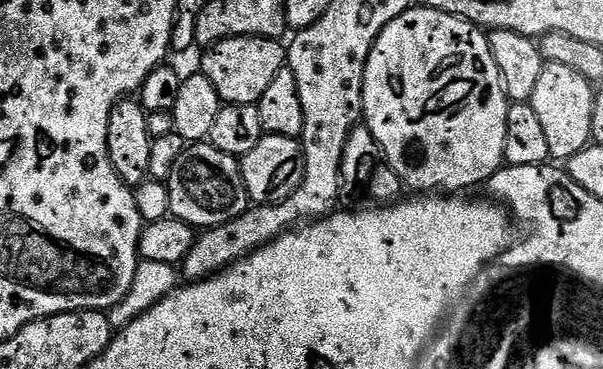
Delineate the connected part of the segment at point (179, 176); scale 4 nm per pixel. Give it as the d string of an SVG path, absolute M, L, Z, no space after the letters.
M193 142L188 145L185 152L179 154L175 166L171 166L171 174L167 183L169 185L170 213L176 219L192 224L197 230L214 228L216 224L231 222L231 218L239 218L239 214L243 214L251 207L238 157L223 154L223 150L214 148L208 142Z

